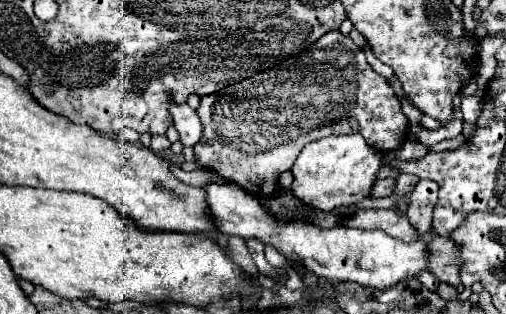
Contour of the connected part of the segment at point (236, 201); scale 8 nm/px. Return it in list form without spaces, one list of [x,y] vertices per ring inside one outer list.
[[[208,182],[204,186],[204,192],[206,192],[208,214],[212,218],[212,224],[218,228],[218,232],[238,234],[242,238],[258,238],[264,244],[272,244],[280,254],[296,258],[316,276],[322,276],[328,280],[348,280],[348,282],[382,290],[382,288],[396,286],[404,278],[416,278],[420,272],[428,270],[430,252],[424,240],[404,244],[388,236],[386,232],[376,232],[376,230],[364,232],[350,226],[320,230],[312,224],[308,226],[292,220],[282,226],[282,224],[276,224],[268,212],[262,210],[256,196],[252,196],[248,190],[240,186],[234,186],[234,184],[220,186],[220,184]]]

